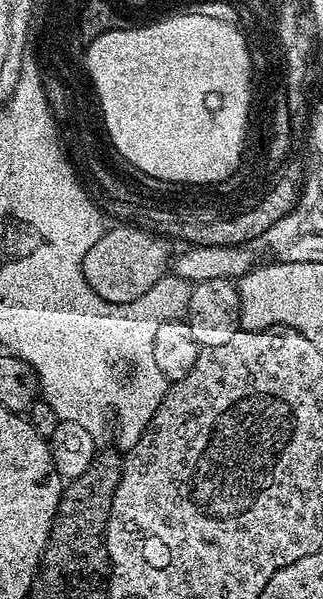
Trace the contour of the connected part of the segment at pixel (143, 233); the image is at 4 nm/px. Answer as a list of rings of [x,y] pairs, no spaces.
[[[127,222],[115,227],[119,228],[109,229],[110,227],[108,227],[99,235],[97,242],[93,242],[93,246],[89,246],[89,254],[85,254],[83,259],[83,273],[85,282],[89,282],[91,289],[105,302],[128,304],[141,298],[150,288],[156,287],[163,276],[168,275],[173,264],[172,241],[160,233],[148,232],[146,228],[132,226]]]

